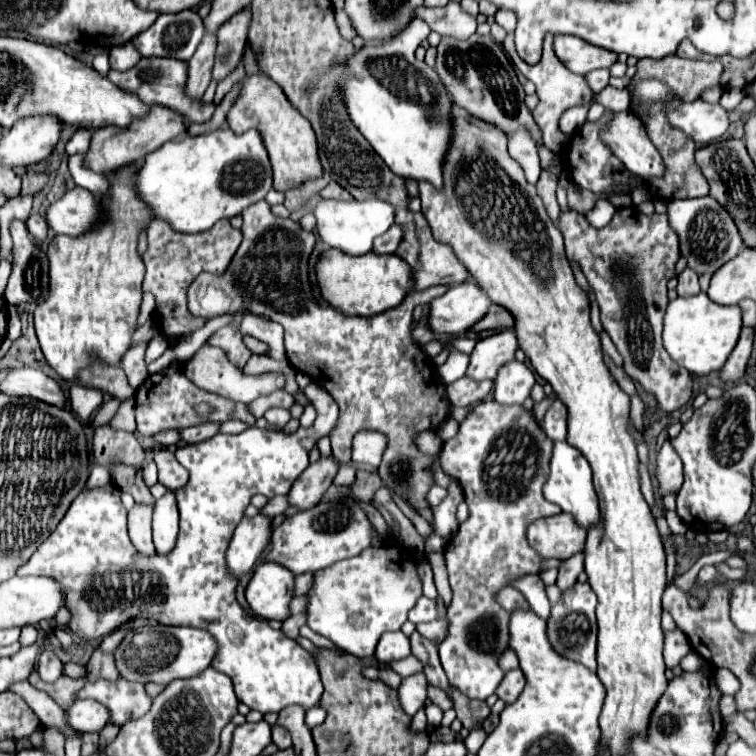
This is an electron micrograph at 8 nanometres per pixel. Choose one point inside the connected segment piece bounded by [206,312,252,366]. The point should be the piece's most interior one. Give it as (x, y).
(230, 338)

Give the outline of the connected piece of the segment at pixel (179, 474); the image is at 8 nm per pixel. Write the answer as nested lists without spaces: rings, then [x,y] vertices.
[[[158,450],[154,456],[154,462],[158,466],[158,482],[170,490],[180,490],[188,482],[188,470],[174,458],[172,452]]]

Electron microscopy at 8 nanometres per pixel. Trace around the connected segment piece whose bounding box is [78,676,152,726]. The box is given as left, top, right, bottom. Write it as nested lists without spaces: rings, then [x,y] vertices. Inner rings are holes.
[[[118,678],[116,682],[110,680],[96,680],[88,682],[78,696],[94,698],[96,702],[104,704],[110,710],[108,724],[122,726],[124,722],[144,716],[152,708],[152,698],[146,694],[144,684],[130,682],[126,678]]]

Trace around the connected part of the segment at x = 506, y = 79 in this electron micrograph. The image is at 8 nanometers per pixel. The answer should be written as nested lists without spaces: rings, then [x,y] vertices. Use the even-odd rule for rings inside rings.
[[[474,34],[470,40],[458,40],[452,36],[442,36],[438,44],[436,66],[440,80],[444,82],[452,102],[470,110],[476,118],[484,118],[486,122],[494,122],[506,134],[512,134],[516,126],[526,126],[532,132],[532,138],[540,140],[540,130],[524,104],[524,88],[516,78],[514,66],[508,60],[504,48],[492,36]]]

